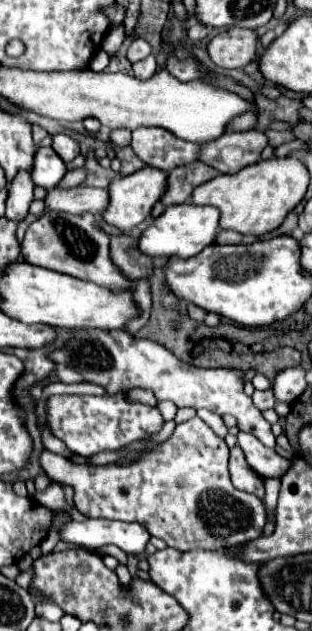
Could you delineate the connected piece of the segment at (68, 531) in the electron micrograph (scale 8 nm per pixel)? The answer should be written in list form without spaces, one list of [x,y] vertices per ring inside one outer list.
[[[109,519],[65,521],[57,527],[59,541],[77,547],[103,547],[117,545],[125,553],[143,553],[151,535],[139,523],[123,523]]]

